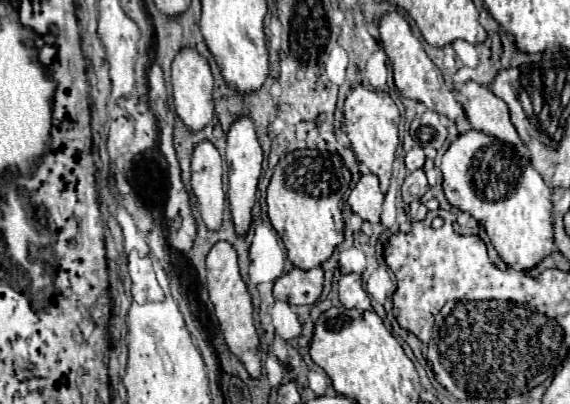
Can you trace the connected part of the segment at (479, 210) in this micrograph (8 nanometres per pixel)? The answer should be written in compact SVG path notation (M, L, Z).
M468 131L450 143L440 169L448 203L470 213L486 229L504 263L514 269L532 269L554 251L550 187L514 145L482 131Z

